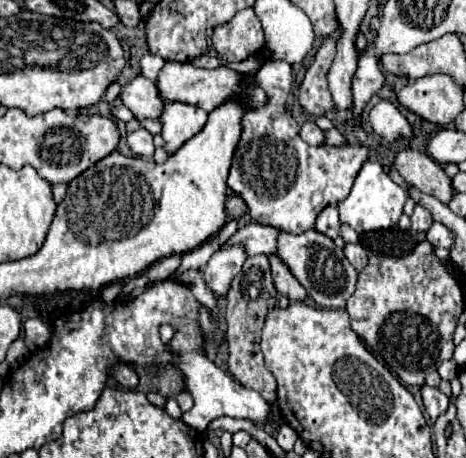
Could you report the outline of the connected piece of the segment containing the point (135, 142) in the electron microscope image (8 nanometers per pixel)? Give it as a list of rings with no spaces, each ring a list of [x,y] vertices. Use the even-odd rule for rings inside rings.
[[[143,128],[127,134],[127,146],[129,146],[131,152],[137,154],[137,156],[153,158],[153,150],[155,150],[155,148],[153,148],[153,136],[151,136],[147,130],[143,130]]]

